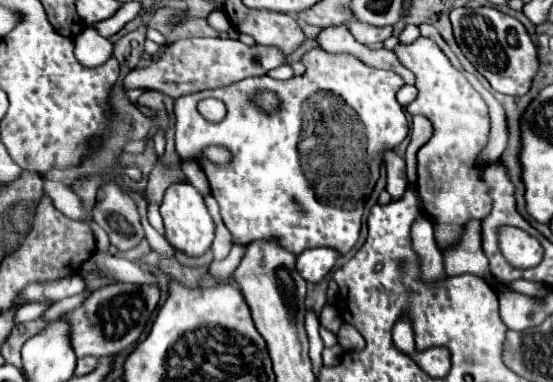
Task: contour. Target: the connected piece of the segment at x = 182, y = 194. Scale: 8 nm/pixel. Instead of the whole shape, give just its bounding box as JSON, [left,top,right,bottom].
[161,183,215,257]

